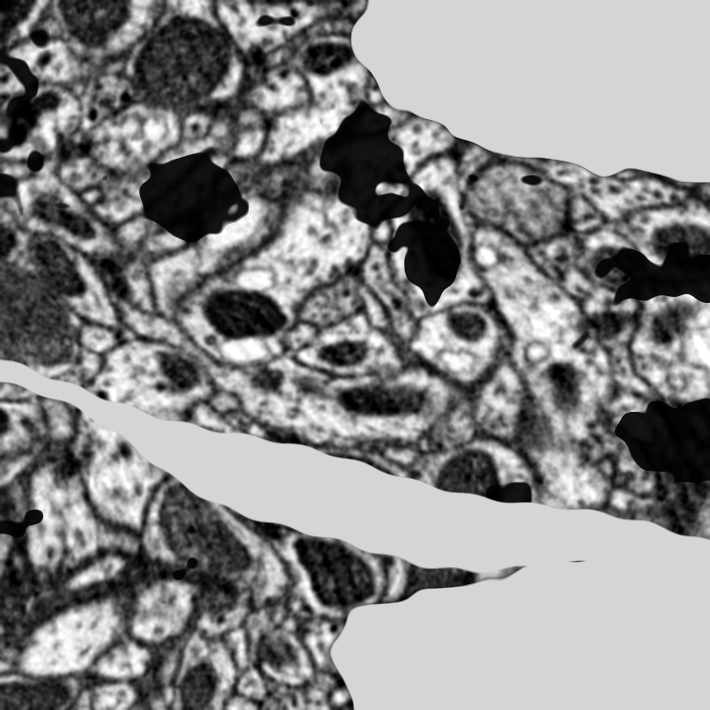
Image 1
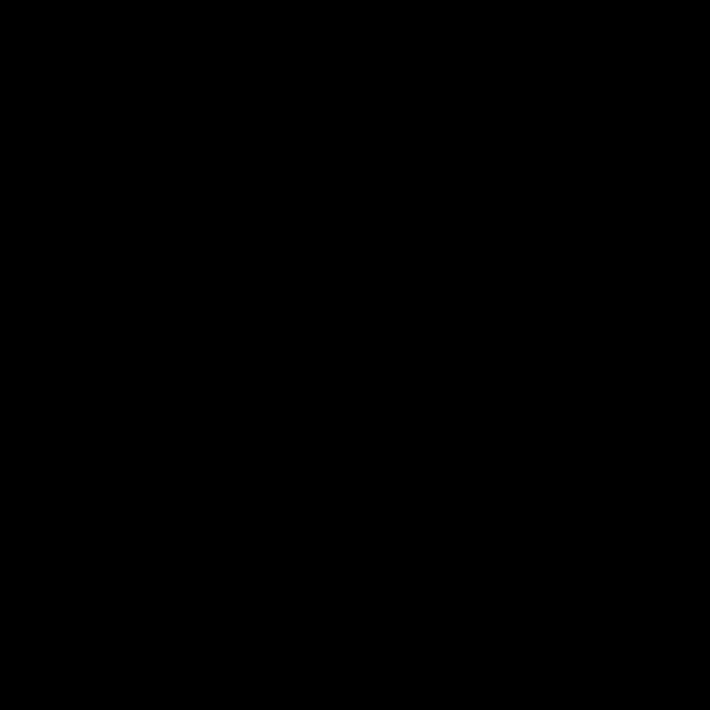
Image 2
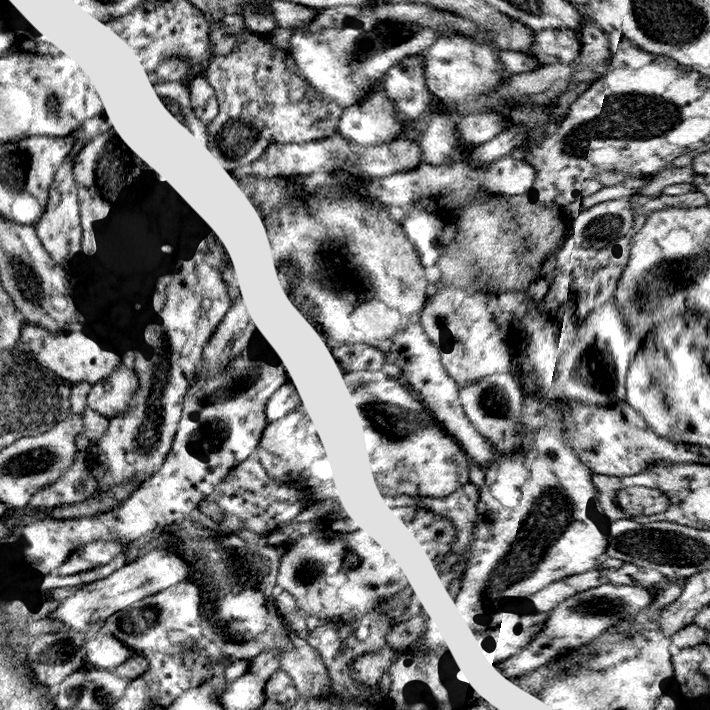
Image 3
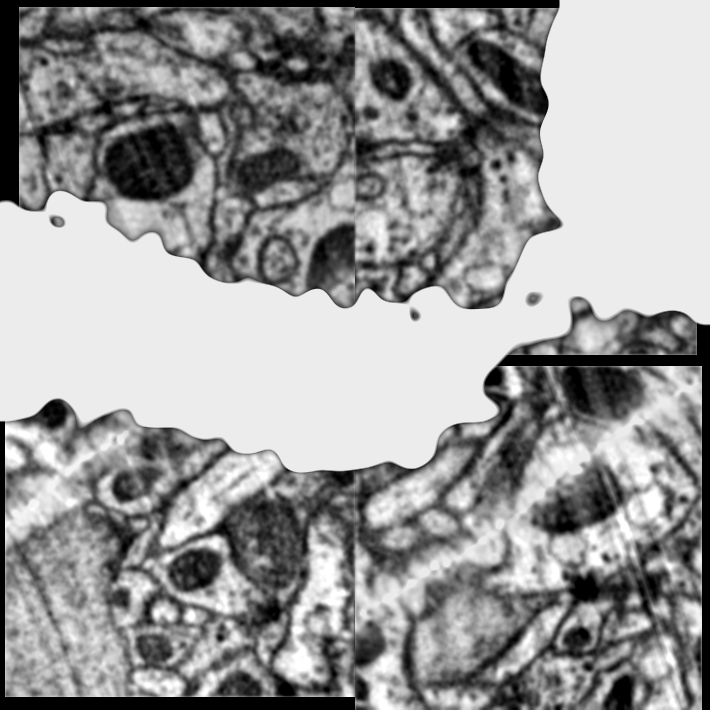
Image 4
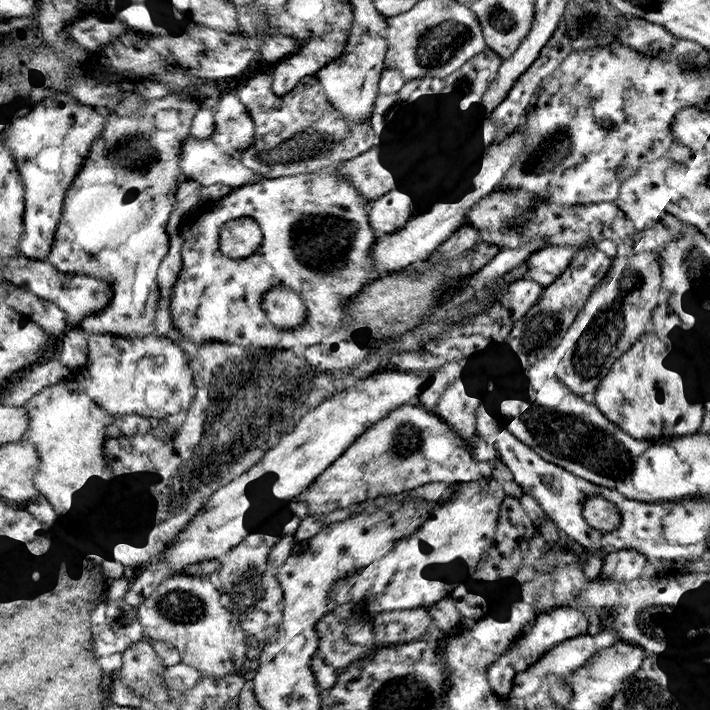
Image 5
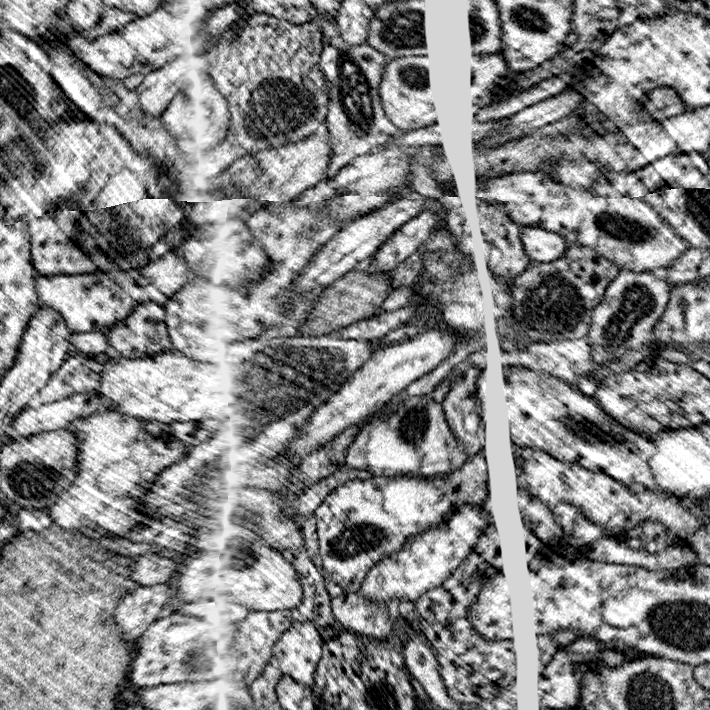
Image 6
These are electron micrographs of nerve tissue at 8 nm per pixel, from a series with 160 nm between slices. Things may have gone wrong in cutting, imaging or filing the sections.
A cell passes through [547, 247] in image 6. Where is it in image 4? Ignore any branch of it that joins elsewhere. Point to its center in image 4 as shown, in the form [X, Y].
[580, 634]

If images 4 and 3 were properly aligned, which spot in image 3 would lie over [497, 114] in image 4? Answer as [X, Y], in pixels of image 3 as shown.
[512, 473]

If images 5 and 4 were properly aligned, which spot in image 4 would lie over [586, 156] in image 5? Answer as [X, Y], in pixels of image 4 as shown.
[605, 512]

